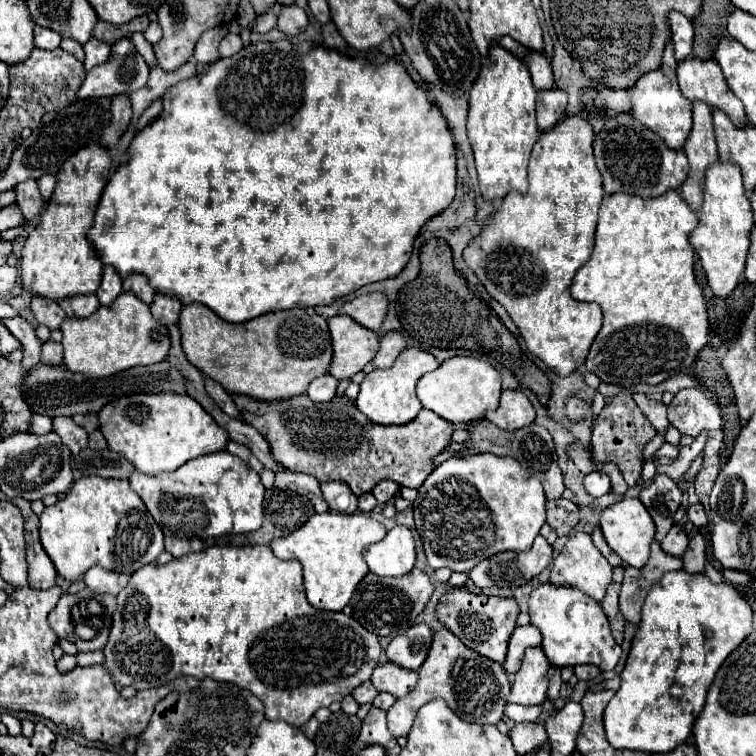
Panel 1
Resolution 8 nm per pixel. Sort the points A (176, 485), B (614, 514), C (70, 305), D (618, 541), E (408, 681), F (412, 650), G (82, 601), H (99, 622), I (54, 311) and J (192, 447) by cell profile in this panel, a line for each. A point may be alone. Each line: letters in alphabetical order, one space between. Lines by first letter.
A
B D
C
E
F
G H
I
J

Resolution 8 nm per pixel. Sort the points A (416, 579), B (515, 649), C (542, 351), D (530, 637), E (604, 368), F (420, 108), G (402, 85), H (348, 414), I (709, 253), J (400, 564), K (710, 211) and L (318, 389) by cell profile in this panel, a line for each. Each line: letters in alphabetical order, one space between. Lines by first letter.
A
B D
C
E
F G
H
I K
J
L

